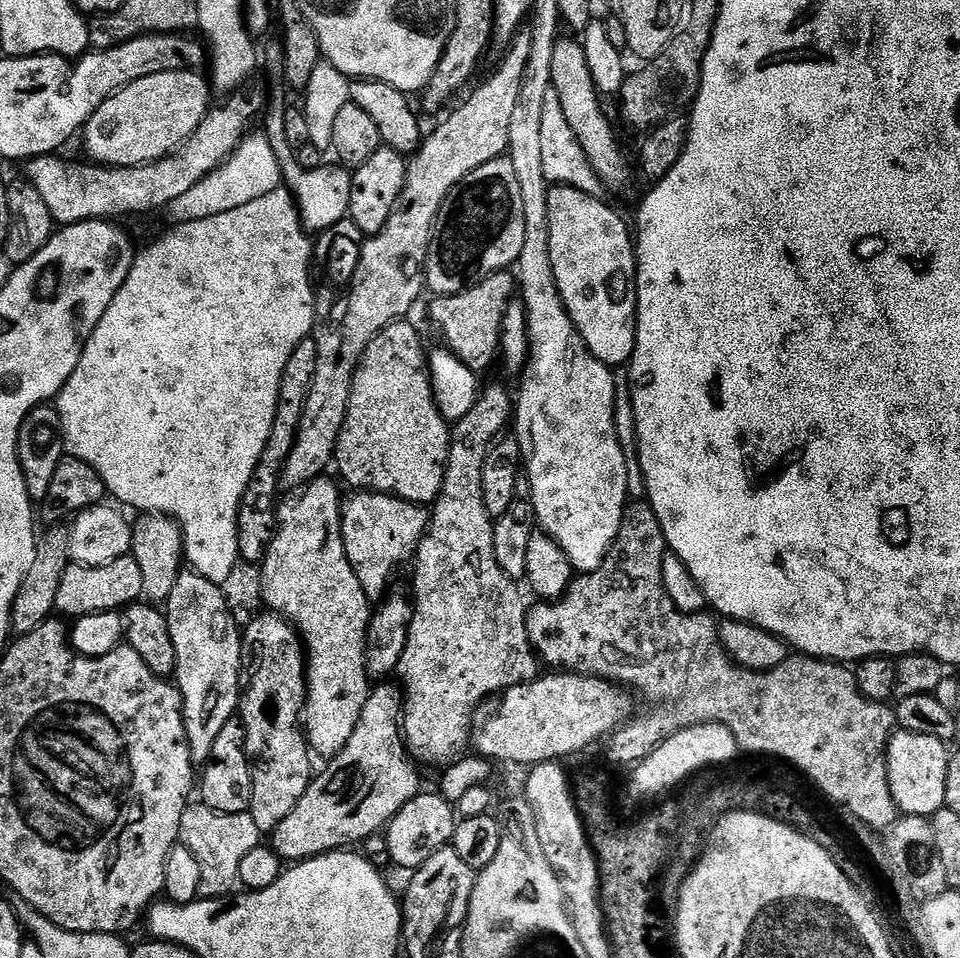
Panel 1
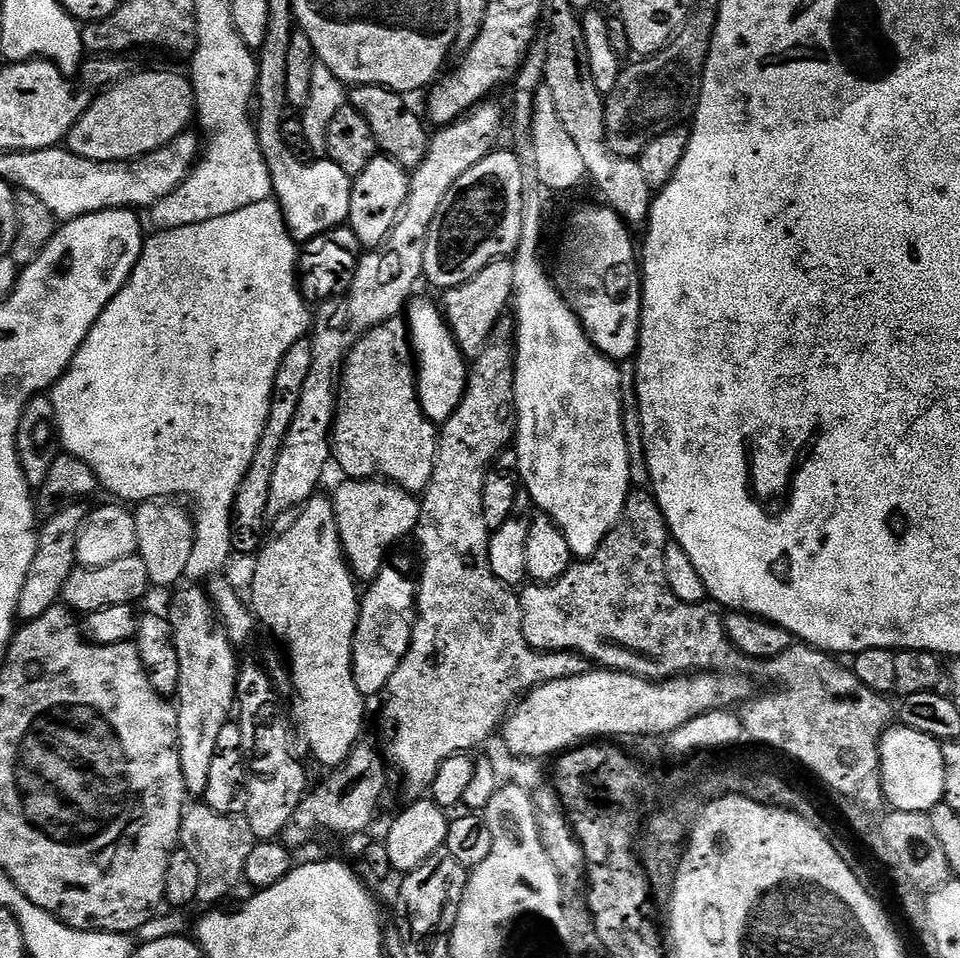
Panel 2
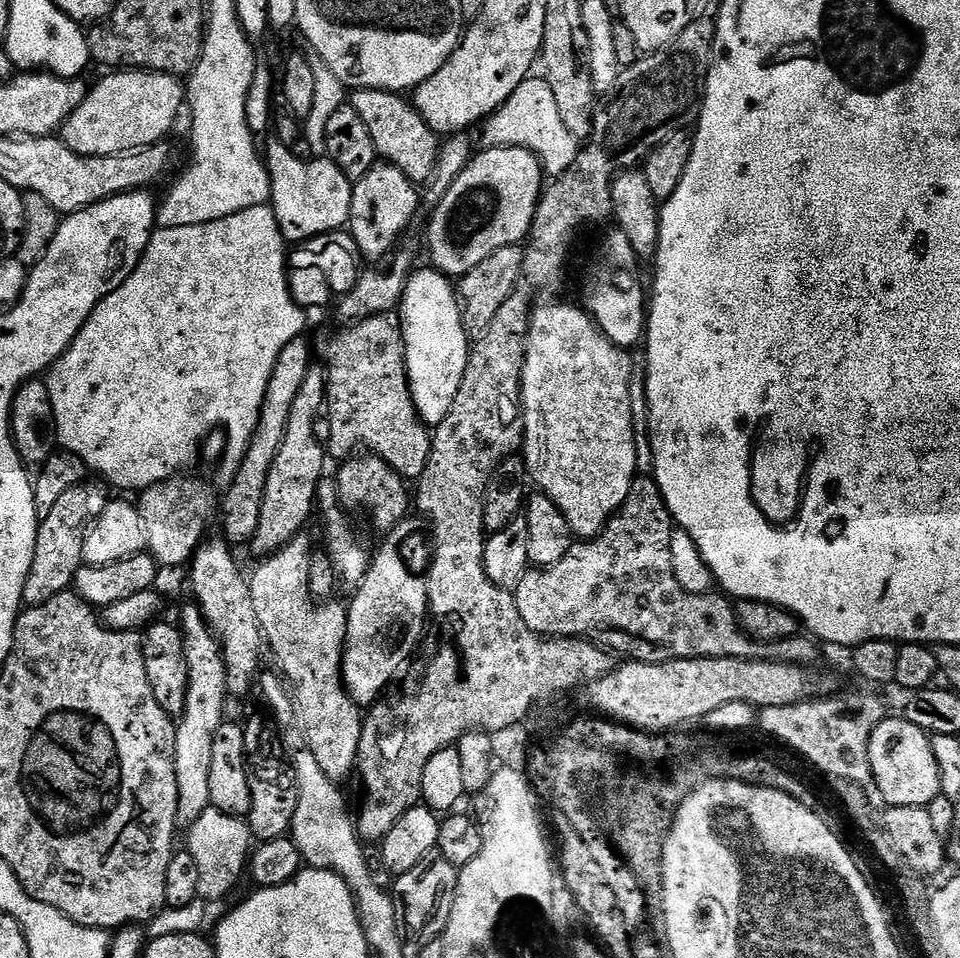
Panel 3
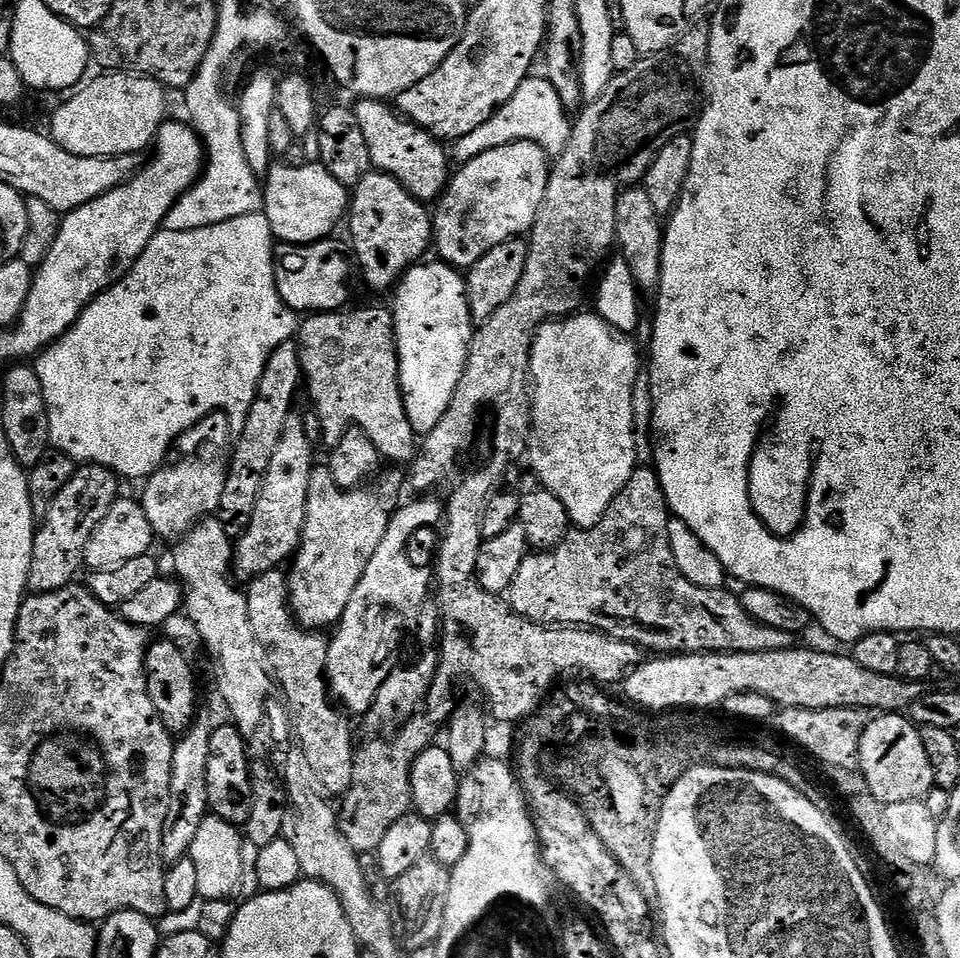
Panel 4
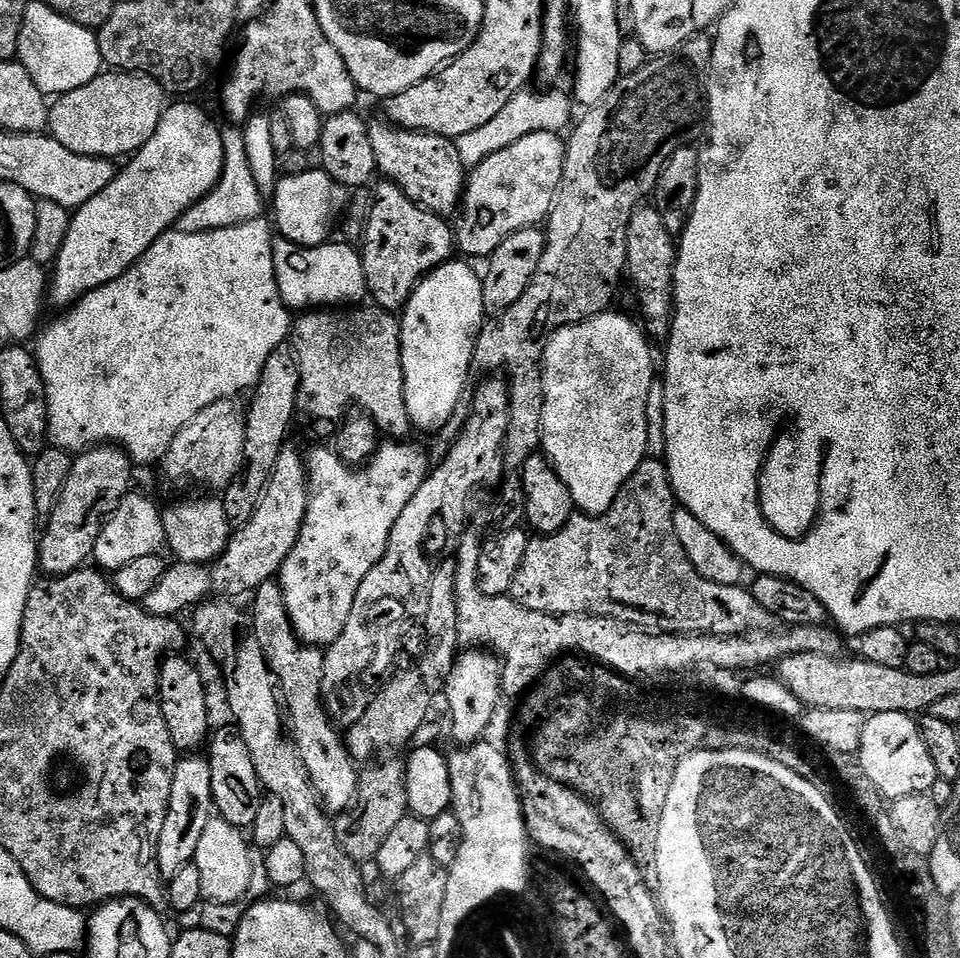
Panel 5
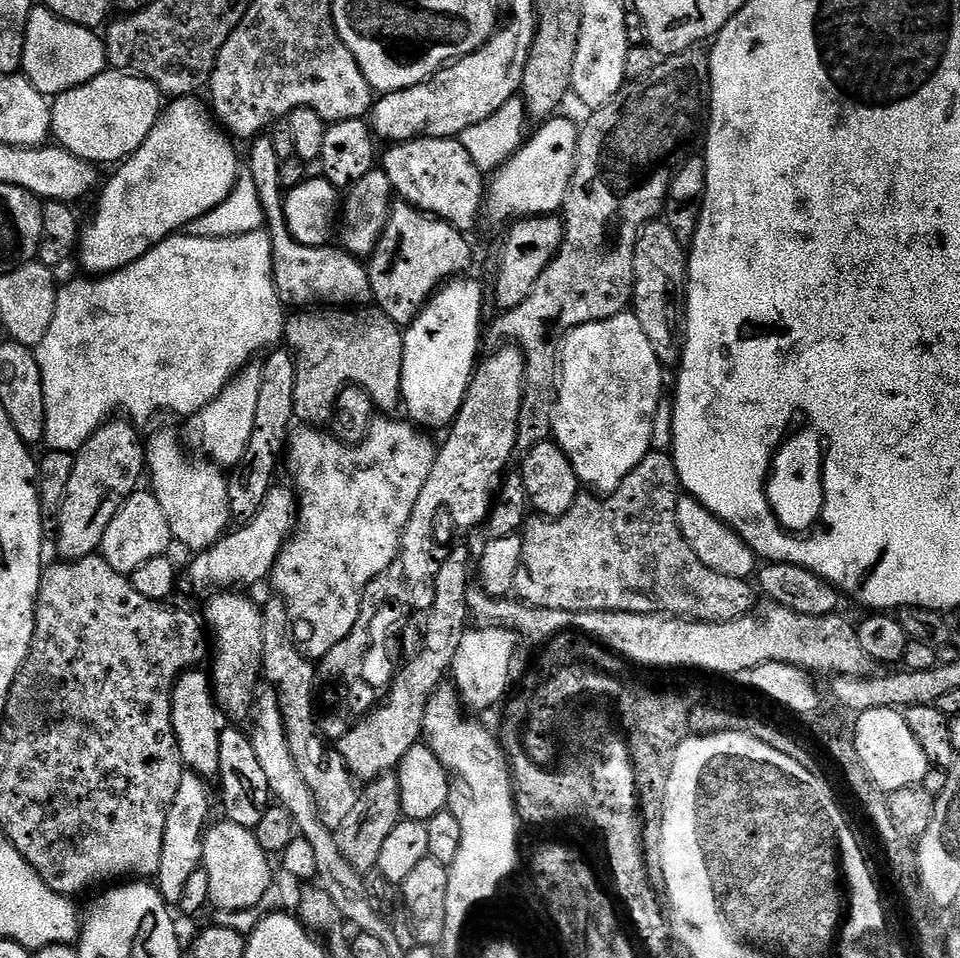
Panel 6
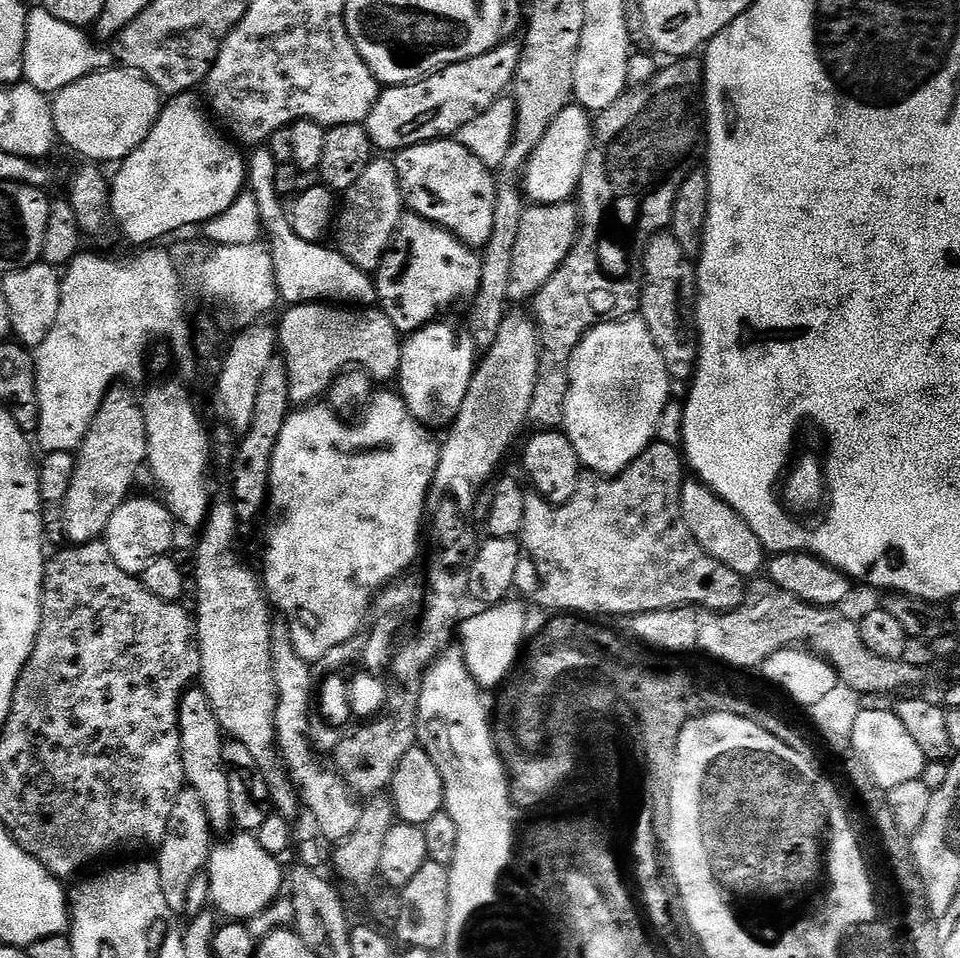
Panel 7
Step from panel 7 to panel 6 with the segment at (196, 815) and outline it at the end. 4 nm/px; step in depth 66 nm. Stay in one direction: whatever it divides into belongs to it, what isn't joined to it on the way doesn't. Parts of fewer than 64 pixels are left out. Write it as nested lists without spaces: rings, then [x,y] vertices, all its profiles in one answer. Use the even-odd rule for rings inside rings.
[[[185,771],[182,782],[178,785],[178,794],[174,794],[174,802],[166,814],[166,830],[162,834],[162,862],[158,862],[154,883],[159,888],[164,903],[169,906],[179,905],[186,882],[195,871],[204,867],[204,834],[210,824],[208,815],[212,812],[212,800],[208,797],[208,788],[204,784],[207,784],[205,777]]]

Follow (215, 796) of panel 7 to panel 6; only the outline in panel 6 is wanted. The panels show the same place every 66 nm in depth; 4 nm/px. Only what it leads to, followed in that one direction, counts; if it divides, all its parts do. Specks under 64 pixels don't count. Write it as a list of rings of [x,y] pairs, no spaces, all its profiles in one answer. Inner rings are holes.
[[[186,671],[177,678],[176,685],[172,688],[170,718],[185,769],[195,772],[197,776],[216,778],[220,774],[218,742],[220,741],[220,729],[222,727],[222,721],[220,721],[222,712],[216,703],[209,673],[207,671],[196,671]]]

